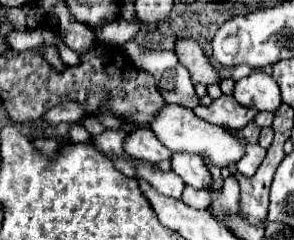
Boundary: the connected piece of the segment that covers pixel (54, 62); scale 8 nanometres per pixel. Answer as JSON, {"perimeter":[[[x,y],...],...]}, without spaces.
{"perimeter":[[[41,46],[41,52],[43,52],[43,56],[47,58],[47,62],[49,62],[51,66],[55,66],[57,70],[63,70],[63,68],[65,68],[65,64],[63,64],[61,58],[59,58],[57,46]]]}

